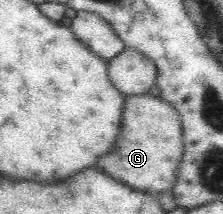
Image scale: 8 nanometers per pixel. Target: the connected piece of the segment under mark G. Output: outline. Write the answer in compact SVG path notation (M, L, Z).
M149 93L126 95L124 102L118 146L112 154L100 160L99 168L102 168L107 176L136 192L150 195L172 193L174 184L178 180L182 156L186 150L180 115L168 101Z

